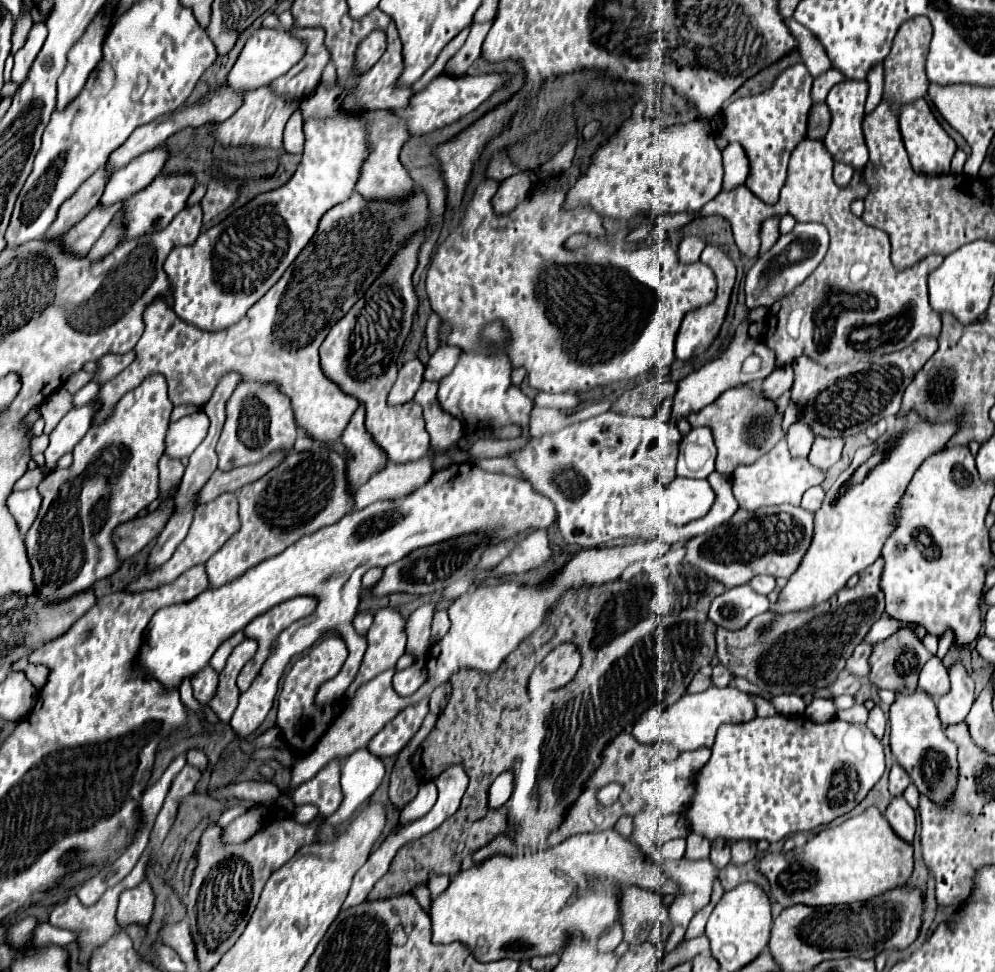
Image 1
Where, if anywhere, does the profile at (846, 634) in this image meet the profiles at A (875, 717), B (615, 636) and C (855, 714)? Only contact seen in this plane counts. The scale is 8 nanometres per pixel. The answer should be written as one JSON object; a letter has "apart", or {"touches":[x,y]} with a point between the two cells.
{"A":"apart","B":{"touches":[715,640]},"C":"apart"}

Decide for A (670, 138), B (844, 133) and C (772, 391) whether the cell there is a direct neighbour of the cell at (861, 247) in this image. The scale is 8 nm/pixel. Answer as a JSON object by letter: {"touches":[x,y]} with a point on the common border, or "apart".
{"A":{"touches":[688,211]},"B":{"touches":[828,150]},"C":{"touches":[784,365]}}

